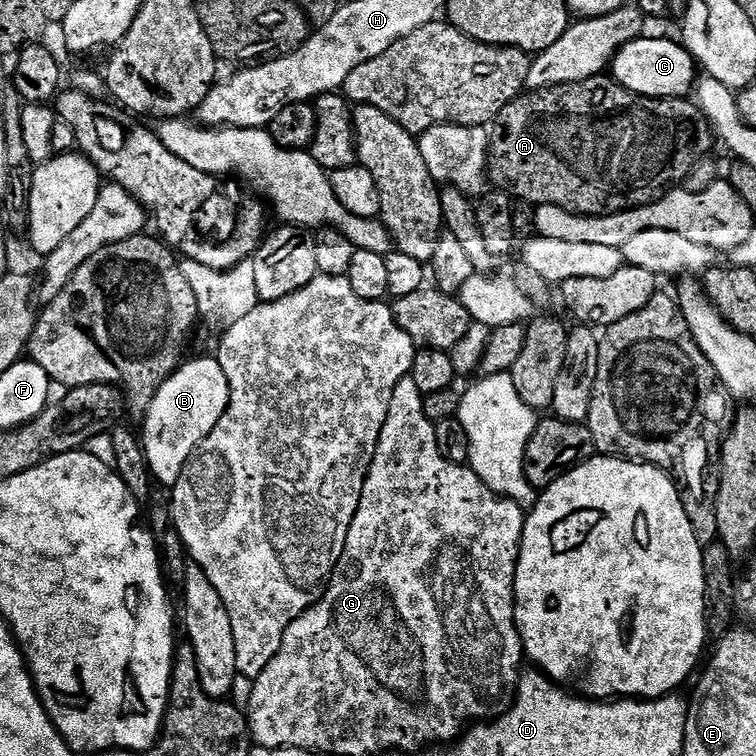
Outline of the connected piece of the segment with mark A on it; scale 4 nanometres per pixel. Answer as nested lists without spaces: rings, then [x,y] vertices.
[[[601,74],[594,78],[586,78],[582,82],[570,82],[553,88],[537,88],[527,94],[521,94],[510,101],[496,115],[495,127],[491,129],[488,141],[488,178],[497,189],[503,190],[517,201],[533,206],[553,204],[567,212],[579,216],[612,216],[615,212],[629,212],[632,208],[640,208],[644,204],[653,204],[668,195],[677,186],[683,185],[686,174],[694,165],[709,155],[714,144],[714,133],[703,112],[691,99],[660,99],[644,97],[632,93],[614,80],[611,75]]]

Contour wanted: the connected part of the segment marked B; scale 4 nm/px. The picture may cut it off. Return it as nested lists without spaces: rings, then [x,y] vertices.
[[[204,356],[201,360],[191,360],[181,364],[179,368],[173,371],[169,380],[162,382],[158,394],[154,394],[154,402],[150,402],[147,412],[142,417],[144,453],[146,454],[148,469],[151,470],[153,481],[157,485],[171,486],[178,482],[182,470],[188,465],[197,446],[207,438],[210,430],[214,430],[214,426],[218,426],[222,414],[226,414],[228,409],[230,386],[226,382],[226,374],[222,370],[219,359],[212,357],[211,360],[210,357]]]

